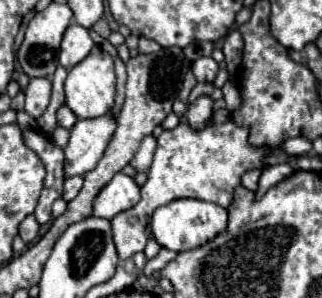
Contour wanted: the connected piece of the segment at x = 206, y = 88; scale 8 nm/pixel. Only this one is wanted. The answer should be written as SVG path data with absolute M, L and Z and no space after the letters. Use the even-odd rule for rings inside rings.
M197 83L197 85L192 89L189 95L188 105L193 103L199 96L211 95L214 88L215 87L212 83Z

